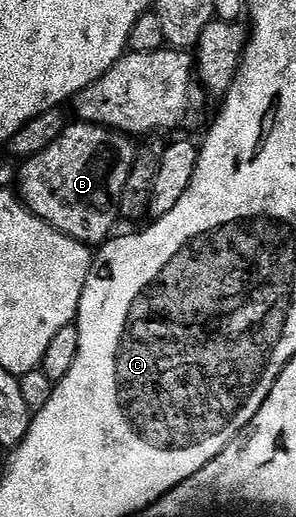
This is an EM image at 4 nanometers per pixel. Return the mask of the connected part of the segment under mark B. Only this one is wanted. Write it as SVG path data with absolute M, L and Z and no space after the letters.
M75 120L67 124L52 147L44 147L40 155L32 155L21 162L16 173L16 193L22 204L47 225L75 237L87 247L98 247L115 232L114 224L120 221L118 204L136 157L136 141L131 134Z

